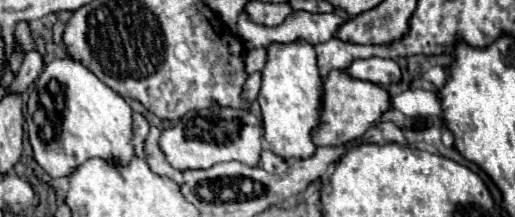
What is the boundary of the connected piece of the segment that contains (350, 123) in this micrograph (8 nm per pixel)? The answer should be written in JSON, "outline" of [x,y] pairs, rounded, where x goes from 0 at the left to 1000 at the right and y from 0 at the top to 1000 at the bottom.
{"outline":[[[645,323],[637,359],[629,359],[629,488],[625,488],[625,571],[606,618],[614,673],[652,673],[668,654],[683,654],[722,581],[734,571],[742,525],[757,507],[757,424],[722,378],[683,369],[668,323]]]}

